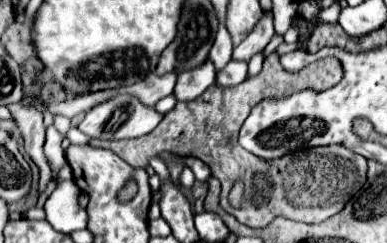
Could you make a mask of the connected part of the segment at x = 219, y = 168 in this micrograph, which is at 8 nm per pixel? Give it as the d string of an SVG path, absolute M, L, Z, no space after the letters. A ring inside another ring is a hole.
M271 53L265 59L259 75L247 77L239 87L211 85L199 99L193 99L191 103L177 103L169 113L163 115L163 121L151 133L125 141L91 139L89 145L115 151L115 155L119 155L135 169L147 167L147 161L161 151L201 159L211 169L211 175L221 181L221 207L243 225L267 227L273 217L287 217L303 223L321 223L339 213L351 199L351 195L363 187L367 179L367 159L341 145L329 145L303 149L279 159L265 161L245 151L237 143L237 135L245 117L263 99L281 99L301 89L323 91L337 85L341 77L341 63L333 57L315 61L311 63L311 67L305 67L299 73L285 73L285 69L279 65L279 55ZM237 181L241 181L245 187L241 207L233 207L227 199L231 187Z

